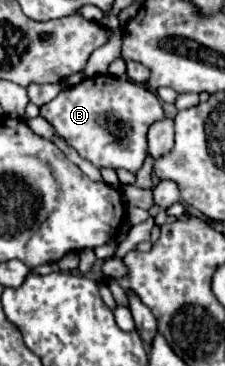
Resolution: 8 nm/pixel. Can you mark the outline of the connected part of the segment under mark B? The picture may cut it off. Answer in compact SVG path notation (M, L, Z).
M98 74L92 78L84 78L80 84L62 90L52 102L42 104L40 116L54 126L56 134L64 138L70 148L74 148L82 158L92 162L96 168L112 168L112 170L124 168L136 174L142 168L144 158L148 154L148 144L146 144L148 128L152 122L164 118L164 110L160 106L158 96L150 92L146 86L122 78L110 78L110 74Z

